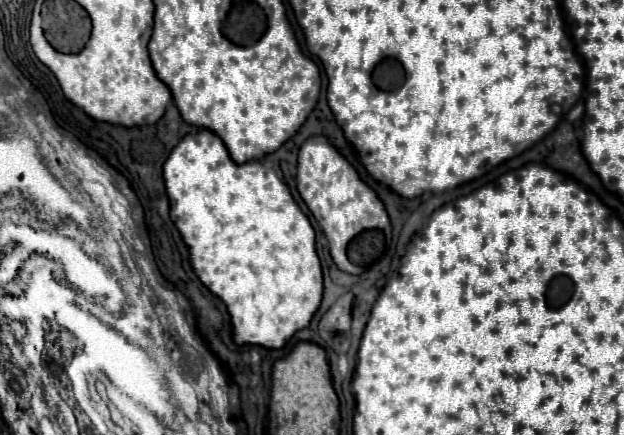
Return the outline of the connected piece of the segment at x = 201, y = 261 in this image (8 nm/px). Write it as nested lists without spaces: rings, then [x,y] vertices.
[[[202,129],[196,135],[188,135],[184,137],[168,155],[164,167],[162,167],[162,175],[166,179],[166,193],[170,197],[172,203],[172,211],[176,213],[176,227],[184,239],[184,243],[188,245],[190,251],[190,265],[196,273],[196,277],[204,283],[206,289],[210,289],[216,297],[220,297],[230,313],[230,323],[232,323],[232,339],[236,345],[260,345],[266,349],[282,349],[296,331],[308,327],[312,315],[316,313],[320,301],[322,301],[322,267],[320,267],[320,259],[316,255],[316,241],[314,241],[314,229],[308,221],[308,217],[300,211],[300,207],[296,205],[296,201],[292,199],[288,187],[278,179],[278,175],[274,173],[274,169],[258,163],[258,161],[248,161],[248,163],[234,163],[228,155],[226,145],[210,131]]]

